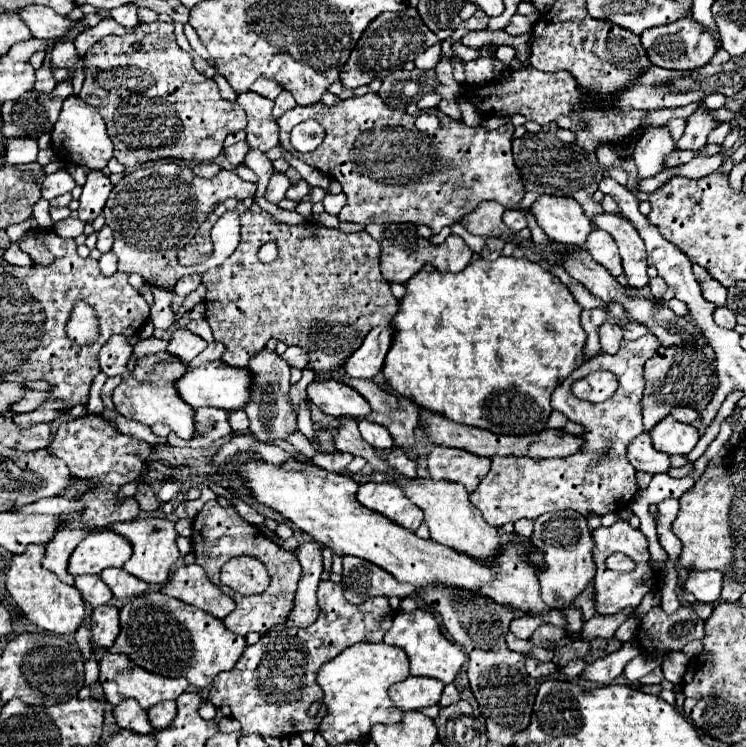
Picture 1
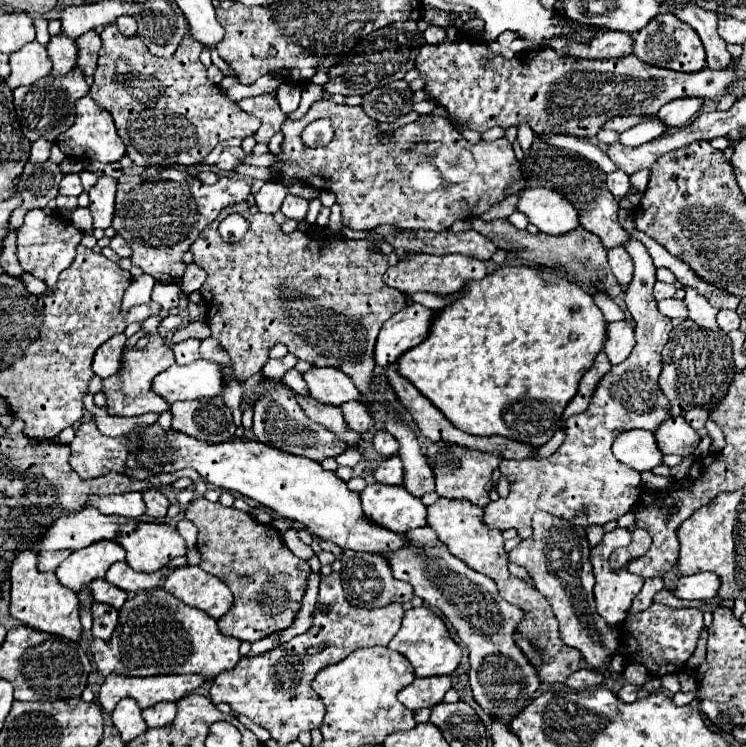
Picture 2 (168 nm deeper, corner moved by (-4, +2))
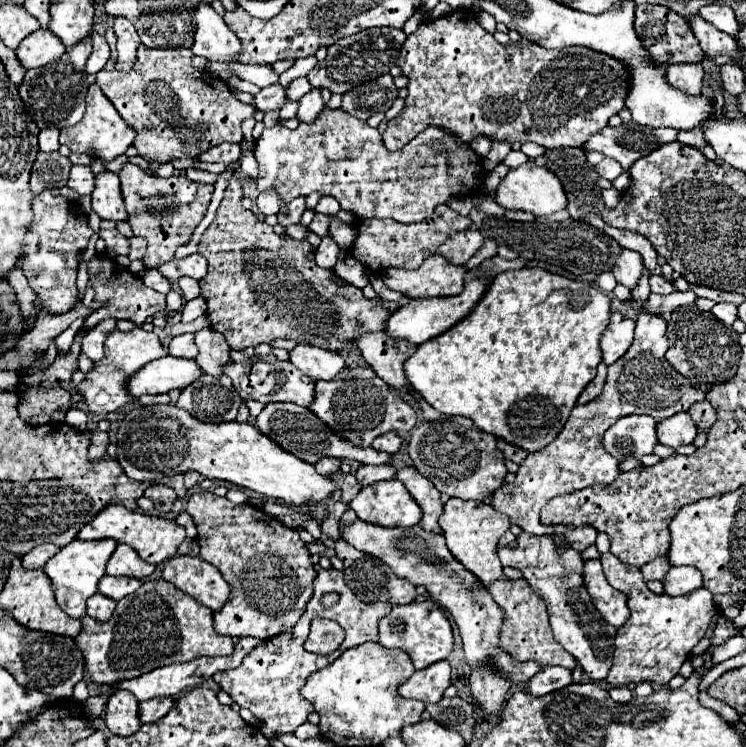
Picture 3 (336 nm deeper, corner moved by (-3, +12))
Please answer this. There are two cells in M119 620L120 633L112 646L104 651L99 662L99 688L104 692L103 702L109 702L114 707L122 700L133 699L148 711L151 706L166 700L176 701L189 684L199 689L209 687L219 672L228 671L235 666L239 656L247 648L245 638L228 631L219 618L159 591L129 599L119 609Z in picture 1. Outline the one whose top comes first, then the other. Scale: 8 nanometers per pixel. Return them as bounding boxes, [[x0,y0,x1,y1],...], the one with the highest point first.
[[106,591,247,689],[99,650,189,711]]

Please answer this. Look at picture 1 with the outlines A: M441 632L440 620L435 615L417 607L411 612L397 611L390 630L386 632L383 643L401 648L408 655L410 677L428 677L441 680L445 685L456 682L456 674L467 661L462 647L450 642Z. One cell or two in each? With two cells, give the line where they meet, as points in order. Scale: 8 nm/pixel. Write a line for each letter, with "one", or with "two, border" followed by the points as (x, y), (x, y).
A: one

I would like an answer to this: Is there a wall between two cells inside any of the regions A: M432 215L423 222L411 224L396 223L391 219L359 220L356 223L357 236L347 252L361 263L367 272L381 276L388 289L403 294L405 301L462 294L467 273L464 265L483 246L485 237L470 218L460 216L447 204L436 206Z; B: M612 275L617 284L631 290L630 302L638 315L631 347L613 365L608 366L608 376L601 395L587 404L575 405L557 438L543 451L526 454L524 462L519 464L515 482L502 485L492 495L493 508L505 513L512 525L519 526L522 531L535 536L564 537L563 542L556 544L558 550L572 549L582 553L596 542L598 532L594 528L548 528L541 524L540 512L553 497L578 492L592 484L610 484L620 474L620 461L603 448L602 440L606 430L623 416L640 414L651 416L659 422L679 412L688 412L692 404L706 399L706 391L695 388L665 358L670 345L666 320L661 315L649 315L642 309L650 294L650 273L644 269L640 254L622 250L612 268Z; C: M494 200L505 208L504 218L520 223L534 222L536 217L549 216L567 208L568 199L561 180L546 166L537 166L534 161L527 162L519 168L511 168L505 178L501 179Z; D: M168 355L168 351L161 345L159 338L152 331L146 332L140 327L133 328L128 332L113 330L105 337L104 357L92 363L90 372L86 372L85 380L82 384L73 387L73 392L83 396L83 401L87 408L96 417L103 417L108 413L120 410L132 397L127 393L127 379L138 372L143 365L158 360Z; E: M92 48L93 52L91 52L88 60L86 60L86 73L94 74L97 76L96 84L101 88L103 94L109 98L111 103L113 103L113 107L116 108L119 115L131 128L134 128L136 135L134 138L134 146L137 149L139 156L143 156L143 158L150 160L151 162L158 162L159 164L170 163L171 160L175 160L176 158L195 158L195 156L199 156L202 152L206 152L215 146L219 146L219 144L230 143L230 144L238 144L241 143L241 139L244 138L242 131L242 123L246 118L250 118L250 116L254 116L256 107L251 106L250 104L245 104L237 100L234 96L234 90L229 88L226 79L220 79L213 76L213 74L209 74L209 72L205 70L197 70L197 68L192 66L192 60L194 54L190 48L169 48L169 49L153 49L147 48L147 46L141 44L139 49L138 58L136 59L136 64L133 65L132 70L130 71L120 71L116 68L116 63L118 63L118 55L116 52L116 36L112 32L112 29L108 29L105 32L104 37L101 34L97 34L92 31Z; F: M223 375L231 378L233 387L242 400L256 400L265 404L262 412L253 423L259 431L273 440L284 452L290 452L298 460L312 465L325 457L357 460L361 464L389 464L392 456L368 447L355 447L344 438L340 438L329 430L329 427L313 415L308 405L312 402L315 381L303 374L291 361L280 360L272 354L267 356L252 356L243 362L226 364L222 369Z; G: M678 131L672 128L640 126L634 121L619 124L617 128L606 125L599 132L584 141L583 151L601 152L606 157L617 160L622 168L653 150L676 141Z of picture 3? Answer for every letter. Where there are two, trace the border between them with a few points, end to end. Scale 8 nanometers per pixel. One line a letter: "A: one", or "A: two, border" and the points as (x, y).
A: two, border (463, 266), (451, 264), (441, 255), (433, 254), (416, 268), (389, 267), (377, 273)
B: two, border (644, 269), (638, 280), (632, 291)
C: two, border (506, 211), (509, 209), (528, 211), (535, 217)
D: one
E: two, border (104, 37), (109, 46), (109, 56), (96, 75)
F: two, border (265, 404), (287, 401), (307, 407)
G: one

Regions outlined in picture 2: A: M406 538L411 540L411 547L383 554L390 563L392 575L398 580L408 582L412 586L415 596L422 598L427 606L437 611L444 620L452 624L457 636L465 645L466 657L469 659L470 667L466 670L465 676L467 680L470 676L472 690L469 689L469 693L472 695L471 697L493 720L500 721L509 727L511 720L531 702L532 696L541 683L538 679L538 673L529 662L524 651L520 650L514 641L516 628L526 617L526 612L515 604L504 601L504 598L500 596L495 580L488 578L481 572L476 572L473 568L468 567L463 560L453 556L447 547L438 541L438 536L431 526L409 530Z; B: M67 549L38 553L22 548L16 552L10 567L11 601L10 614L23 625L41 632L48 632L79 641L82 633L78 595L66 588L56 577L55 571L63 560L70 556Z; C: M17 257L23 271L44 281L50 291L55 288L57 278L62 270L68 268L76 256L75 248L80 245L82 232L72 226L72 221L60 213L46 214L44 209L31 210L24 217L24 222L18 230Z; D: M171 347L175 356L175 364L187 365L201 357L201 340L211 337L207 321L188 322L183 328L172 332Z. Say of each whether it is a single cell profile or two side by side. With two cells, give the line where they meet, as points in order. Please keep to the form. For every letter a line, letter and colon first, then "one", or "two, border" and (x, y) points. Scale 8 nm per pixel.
A: one
B: two, border (39, 553), (36, 565), (42, 571), (54, 572)
C: one
D: two, border (200, 340), (190, 337), (171, 345)

